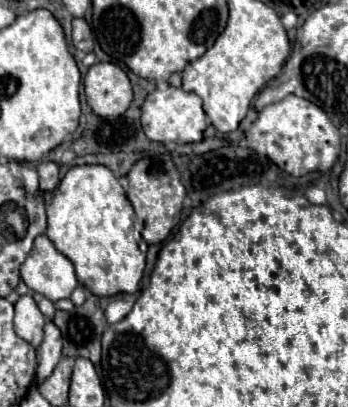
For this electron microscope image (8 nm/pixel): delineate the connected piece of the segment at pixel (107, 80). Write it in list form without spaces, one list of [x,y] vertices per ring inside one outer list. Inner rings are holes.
[[[96,62],[84,76],[84,94],[92,112],[100,118],[122,116],[132,102],[132,86],[126,72],[113,62]]]

